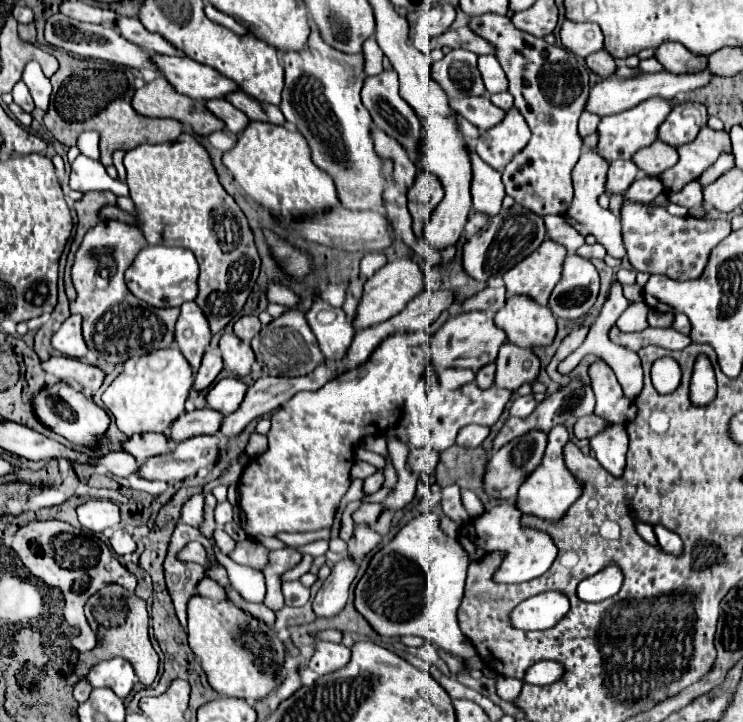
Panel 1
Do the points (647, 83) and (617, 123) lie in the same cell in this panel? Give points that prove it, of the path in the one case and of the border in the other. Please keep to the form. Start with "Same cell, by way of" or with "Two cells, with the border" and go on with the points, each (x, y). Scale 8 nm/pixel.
Two cells, with the border (601, 117), (629, 110), (640, 104), (640, 102), (648, 100), (648, 98), (658, 97), (671, 101)

